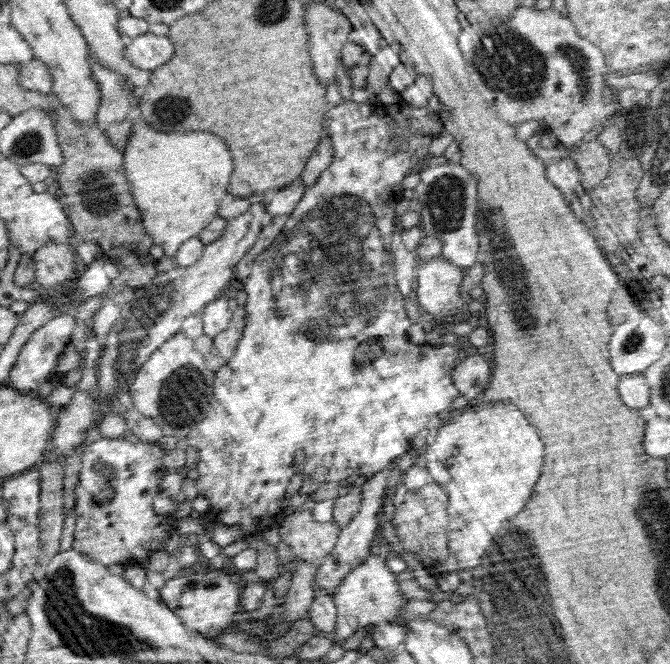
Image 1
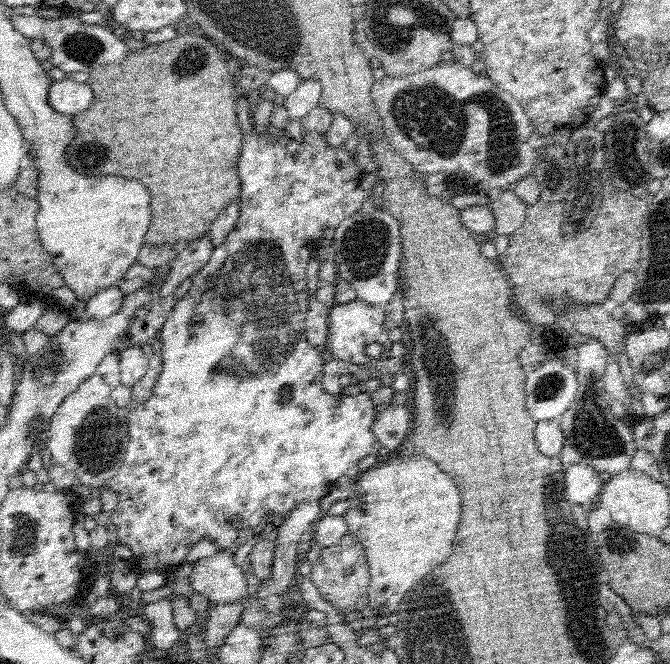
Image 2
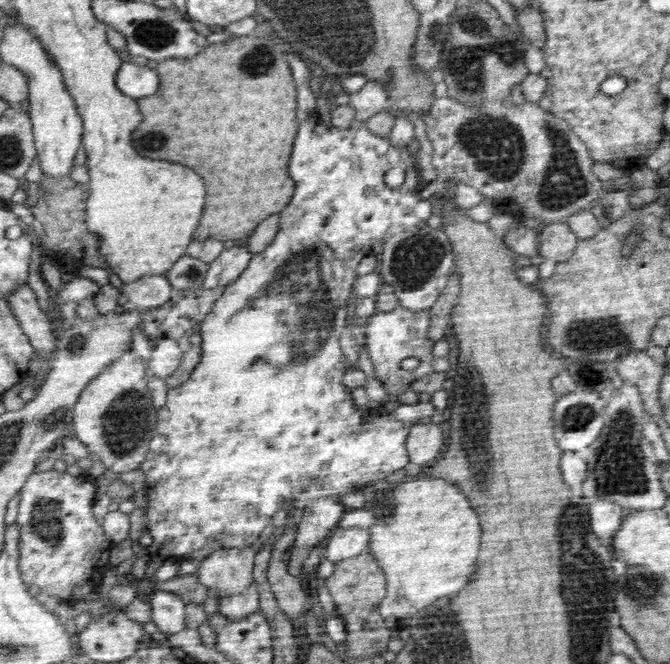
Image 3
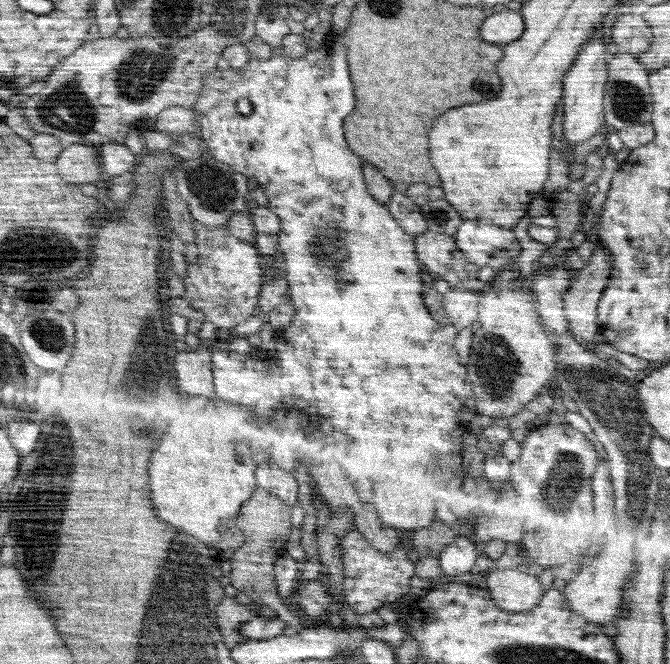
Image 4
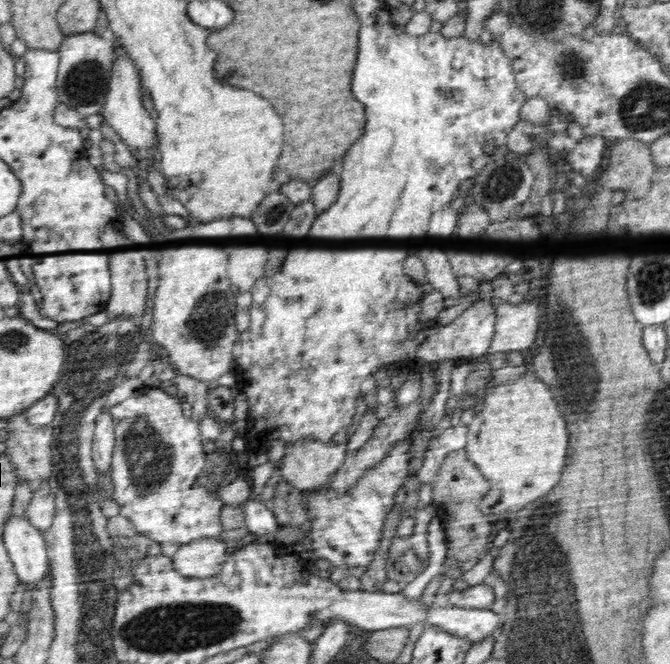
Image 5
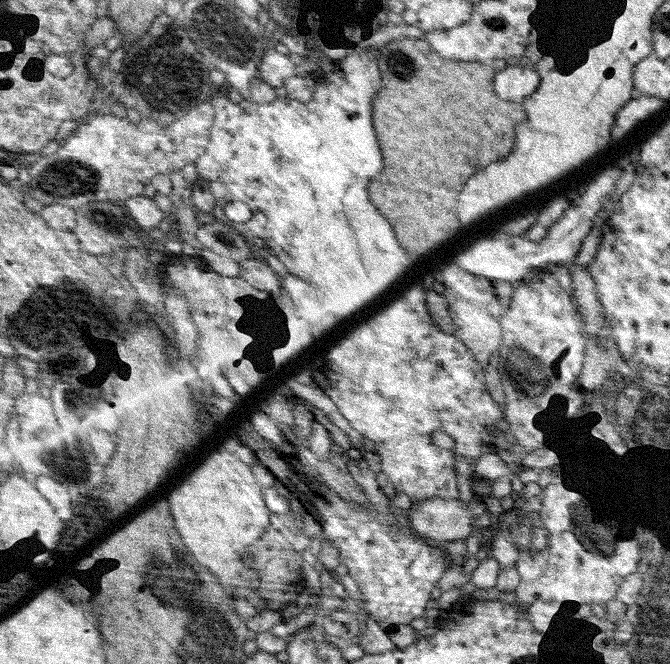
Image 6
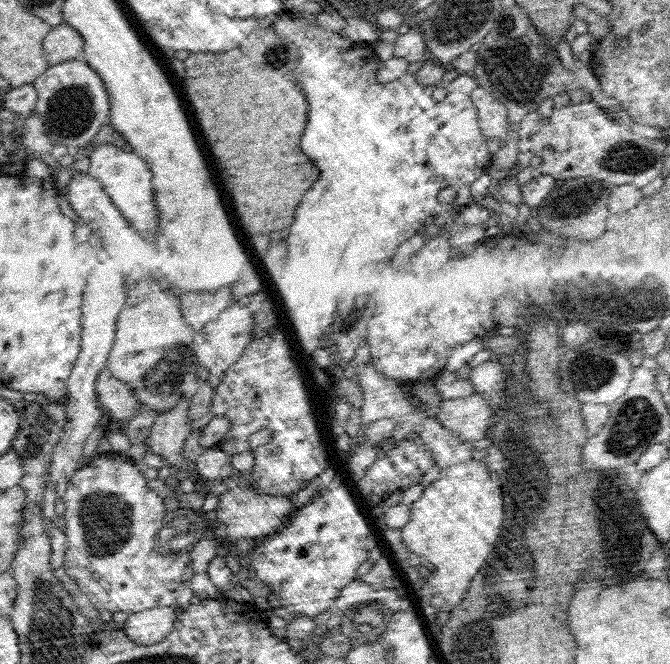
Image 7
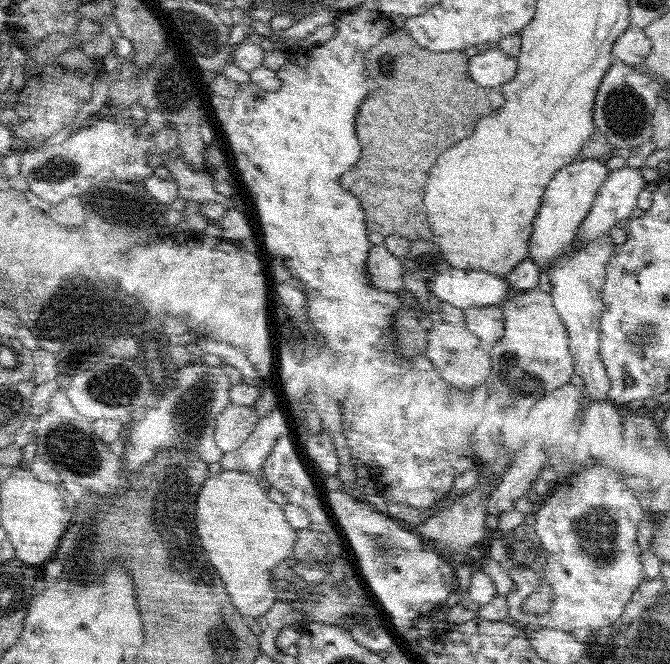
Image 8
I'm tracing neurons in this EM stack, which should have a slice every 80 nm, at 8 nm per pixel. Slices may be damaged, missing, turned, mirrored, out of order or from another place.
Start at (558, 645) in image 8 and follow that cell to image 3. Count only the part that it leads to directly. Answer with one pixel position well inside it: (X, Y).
(113, 639)

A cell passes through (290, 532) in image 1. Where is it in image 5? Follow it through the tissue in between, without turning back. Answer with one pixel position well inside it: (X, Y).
(309, 465)

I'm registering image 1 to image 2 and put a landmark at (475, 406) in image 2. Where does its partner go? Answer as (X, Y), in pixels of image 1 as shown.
(558, 358)

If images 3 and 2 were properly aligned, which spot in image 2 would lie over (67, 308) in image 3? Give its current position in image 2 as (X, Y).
(26, 329)

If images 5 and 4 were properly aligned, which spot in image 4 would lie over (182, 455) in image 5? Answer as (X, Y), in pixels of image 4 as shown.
(525, 493)

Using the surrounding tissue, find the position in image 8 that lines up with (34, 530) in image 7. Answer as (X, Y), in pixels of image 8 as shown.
(668, 538)

